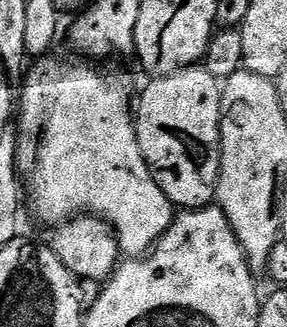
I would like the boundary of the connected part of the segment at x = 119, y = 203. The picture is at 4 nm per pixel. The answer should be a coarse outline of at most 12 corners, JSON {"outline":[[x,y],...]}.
{"outline":[[45,55],[18,89],[36,217],[101,217],[125,258],[170,227],[128,89]]}

